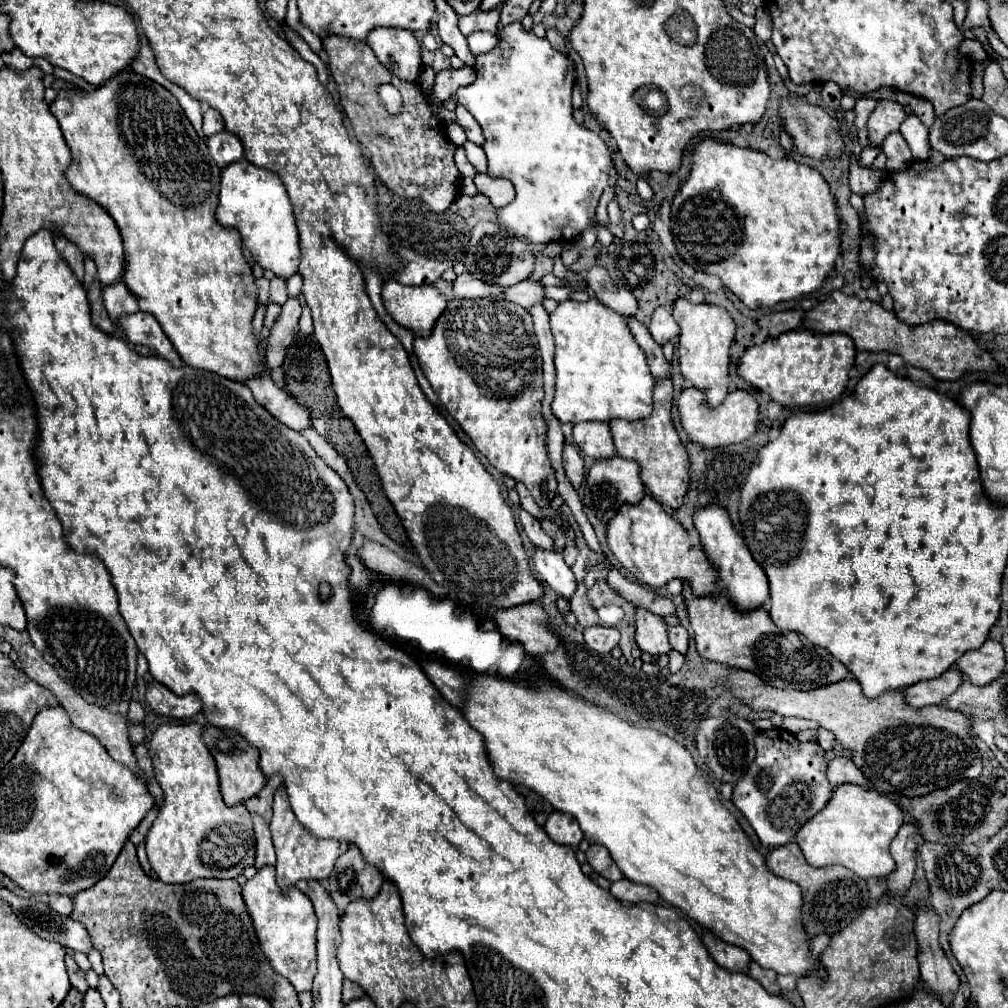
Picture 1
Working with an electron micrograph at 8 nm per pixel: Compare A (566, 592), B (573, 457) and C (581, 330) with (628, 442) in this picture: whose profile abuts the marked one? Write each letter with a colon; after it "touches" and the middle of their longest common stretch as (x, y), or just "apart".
A: apart
B: apart
C: touches (644, 417)

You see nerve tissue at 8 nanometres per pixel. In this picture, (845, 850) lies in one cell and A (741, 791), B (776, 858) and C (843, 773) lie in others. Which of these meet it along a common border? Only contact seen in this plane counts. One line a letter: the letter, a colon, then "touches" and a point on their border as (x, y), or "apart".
A: touches (814, 815)
B: touches (828, 865)
C: touches (851, 783)

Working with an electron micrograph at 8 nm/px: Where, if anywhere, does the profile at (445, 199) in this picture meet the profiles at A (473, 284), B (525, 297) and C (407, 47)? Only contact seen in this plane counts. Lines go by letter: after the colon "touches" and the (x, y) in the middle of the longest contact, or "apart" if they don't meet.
A: apart
B: apart
C: touches (387, 67)

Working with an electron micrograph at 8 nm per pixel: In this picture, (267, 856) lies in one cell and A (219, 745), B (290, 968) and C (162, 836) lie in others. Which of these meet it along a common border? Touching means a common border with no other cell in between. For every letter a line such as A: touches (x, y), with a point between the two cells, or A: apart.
A: apart
B: touches (265, 864)
C: touches (254, 838)

